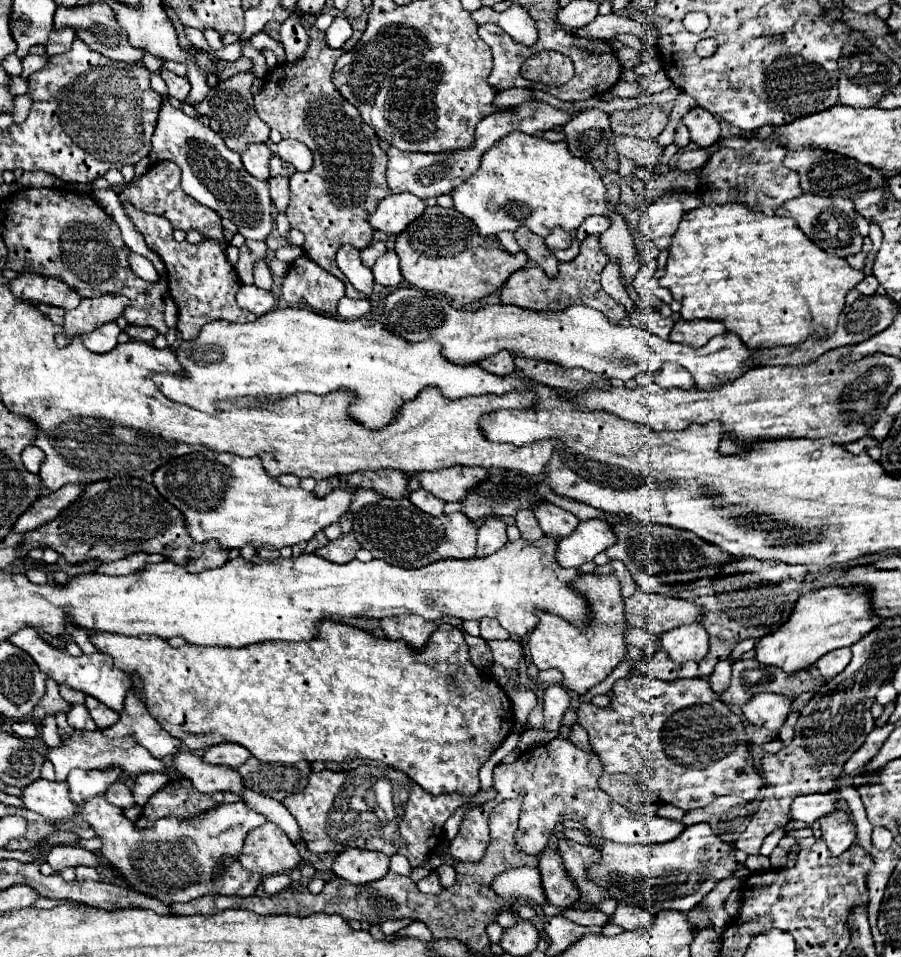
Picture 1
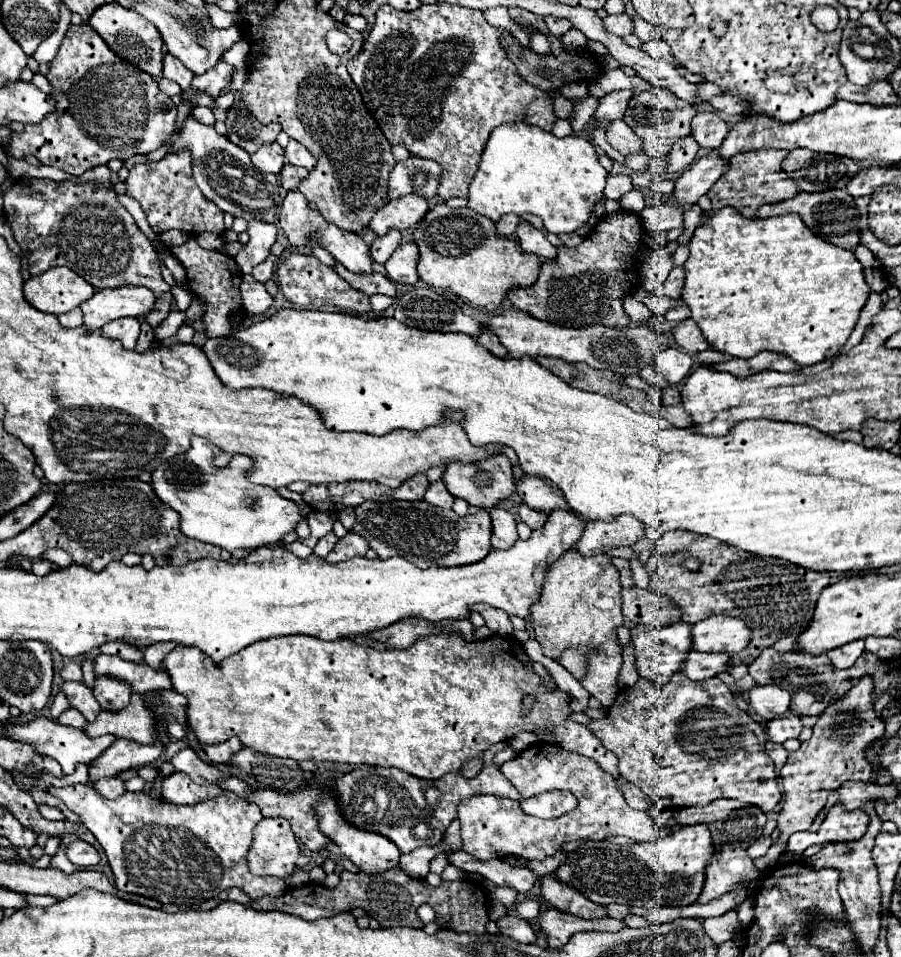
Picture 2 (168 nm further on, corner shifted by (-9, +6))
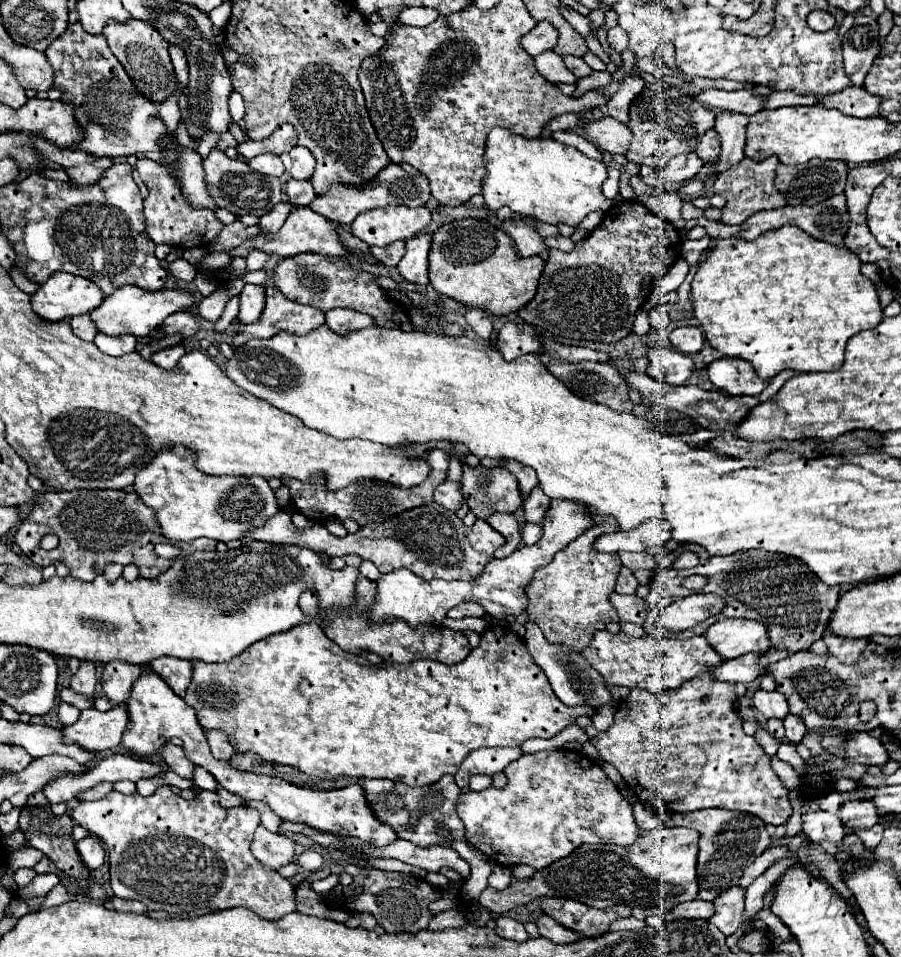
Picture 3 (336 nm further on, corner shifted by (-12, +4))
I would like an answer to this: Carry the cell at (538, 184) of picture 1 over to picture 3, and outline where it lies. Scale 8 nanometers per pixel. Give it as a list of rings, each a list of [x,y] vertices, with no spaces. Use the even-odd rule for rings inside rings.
[[[494,128],[486,142],[484,162],[488,176],[484,178],[482,196],[490,212],[508,206],[516,214],[532,216],[548,224],[564,222],[578,226],[586,214],[594,210],[606,212],[614,204],[602,194],[606,164],[552,138],[530,140],[516,136],[506,128]]]

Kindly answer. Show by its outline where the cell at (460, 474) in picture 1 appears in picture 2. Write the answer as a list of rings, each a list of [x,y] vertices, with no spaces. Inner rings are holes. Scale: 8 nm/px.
[[[497,454],[497,456],[489,458],[489,460],[481,460],[481,462],[475,462],[475,464],[453,462],[453,464],[447,466],[447,470],[443,474],[443,482],[445,482],[447,490],[455,498],[463,498],[471,506],[479,506],[479,508],[491,508],[499,500],[511,496],[511,492],[515,490],[515,482],[513,482],[513,474],[511,474],[511,464],[509,464],[505,454]]]

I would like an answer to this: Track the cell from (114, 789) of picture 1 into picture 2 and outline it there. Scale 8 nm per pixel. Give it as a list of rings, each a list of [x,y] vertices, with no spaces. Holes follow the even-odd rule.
[[[117,776],[97,780],[93,786],[95,786],[95,790],[97,790],[101,796],[105,796],[105,798],[109,798],[109,800],[115,800],[115,798],[119,798],[121,794],[125,794],[125,784],[123,784],[123,780],[117,778]]]

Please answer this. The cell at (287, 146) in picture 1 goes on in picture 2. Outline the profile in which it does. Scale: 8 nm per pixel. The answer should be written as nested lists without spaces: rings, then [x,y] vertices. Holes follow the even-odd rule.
[[[289,140],[287,148],[285,148],[285,164],[293,164],[293,166],[303,166],[307,170],[313,170],[317,160],[313,158],[313,154],[297,140]]]

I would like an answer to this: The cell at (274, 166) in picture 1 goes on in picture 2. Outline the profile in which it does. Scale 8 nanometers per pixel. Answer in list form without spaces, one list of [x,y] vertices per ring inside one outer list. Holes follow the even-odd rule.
[[[285,164],[283,170],[279,172],[279,182],[285,190],[295,190],[299,186],[299,182],[307,176],[309,172],[301,166],[291,166],[291,164]]]

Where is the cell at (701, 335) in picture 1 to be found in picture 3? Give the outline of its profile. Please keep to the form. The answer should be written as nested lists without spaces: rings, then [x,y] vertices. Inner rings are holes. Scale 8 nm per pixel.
[[[680,326],[670,334],[670,340],[678,352],[696,354],[704,344],[704,334],[698,326]]]

